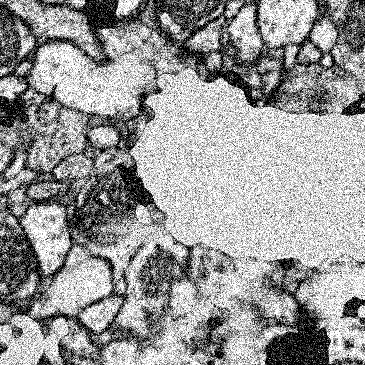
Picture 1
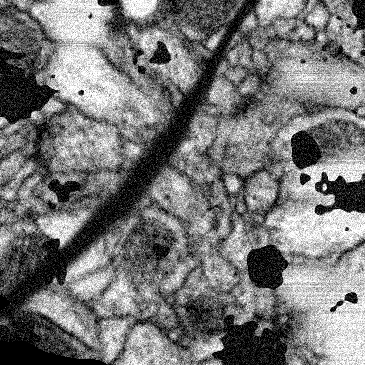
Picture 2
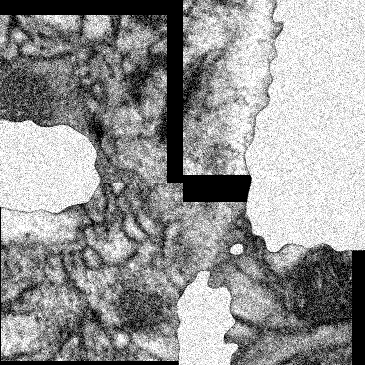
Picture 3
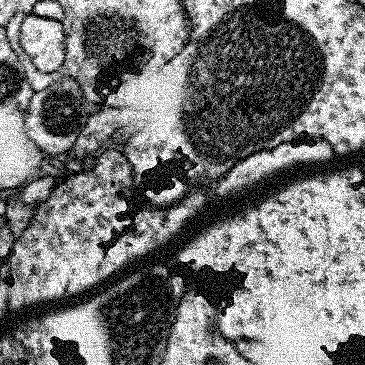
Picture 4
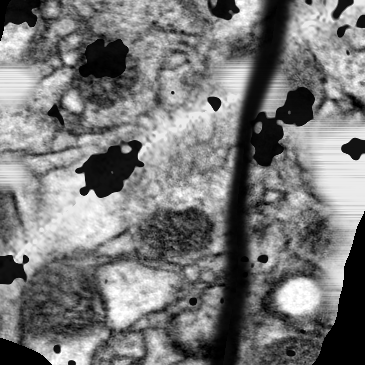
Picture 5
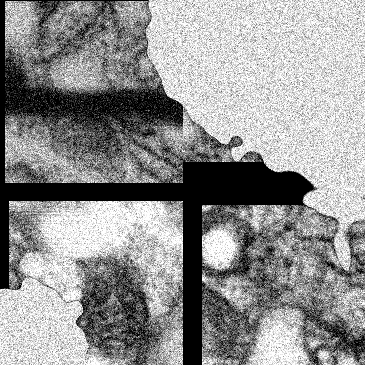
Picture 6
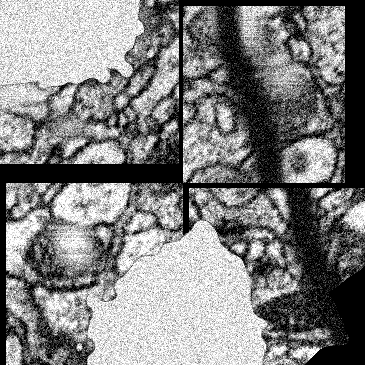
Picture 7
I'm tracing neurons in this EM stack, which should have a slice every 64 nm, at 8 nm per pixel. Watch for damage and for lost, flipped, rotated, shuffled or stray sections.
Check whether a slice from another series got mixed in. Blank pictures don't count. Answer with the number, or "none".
4

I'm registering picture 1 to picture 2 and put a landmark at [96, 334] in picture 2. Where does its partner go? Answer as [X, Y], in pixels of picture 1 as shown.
[106, 357]

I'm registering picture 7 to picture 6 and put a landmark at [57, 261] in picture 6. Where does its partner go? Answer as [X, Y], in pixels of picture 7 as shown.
[114, 204]

